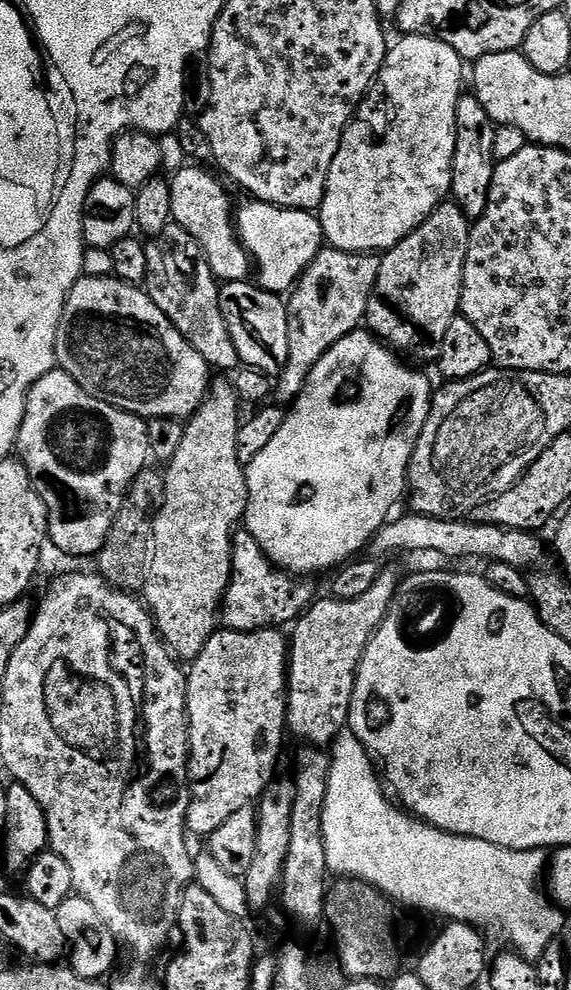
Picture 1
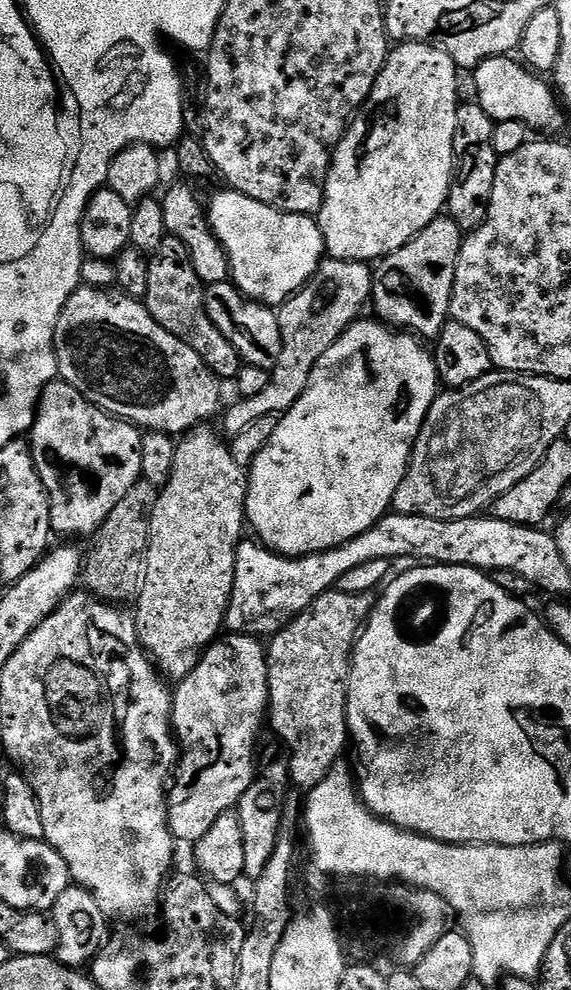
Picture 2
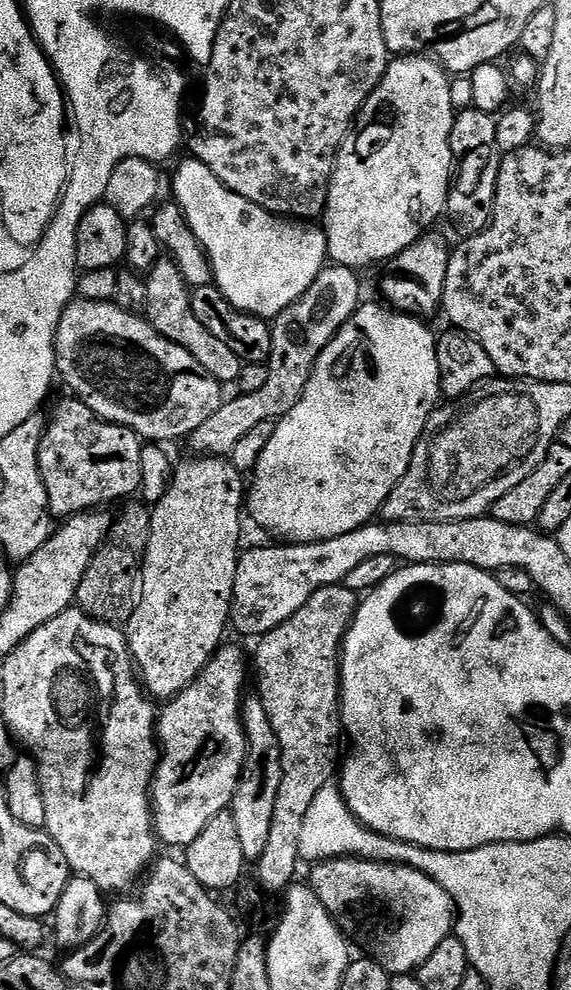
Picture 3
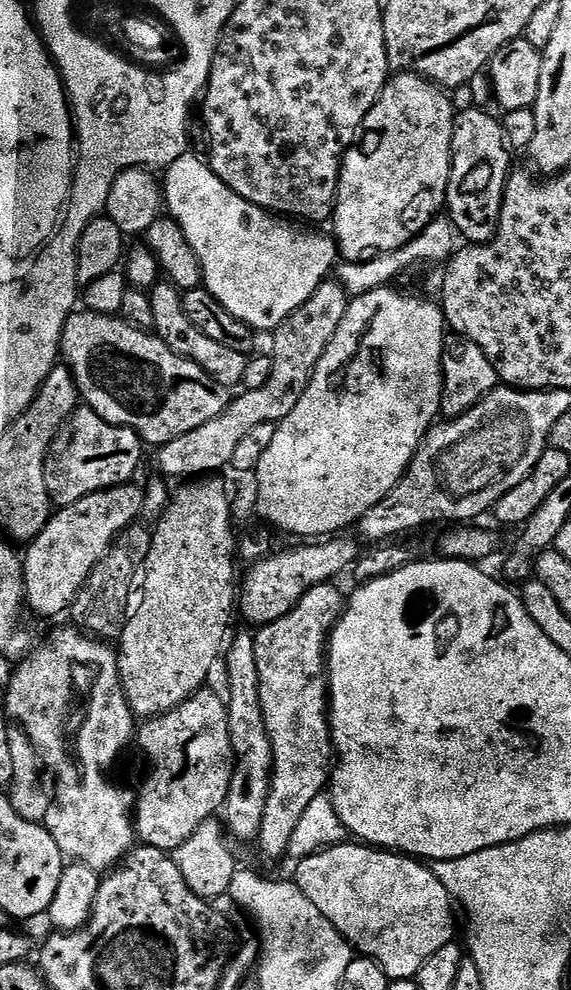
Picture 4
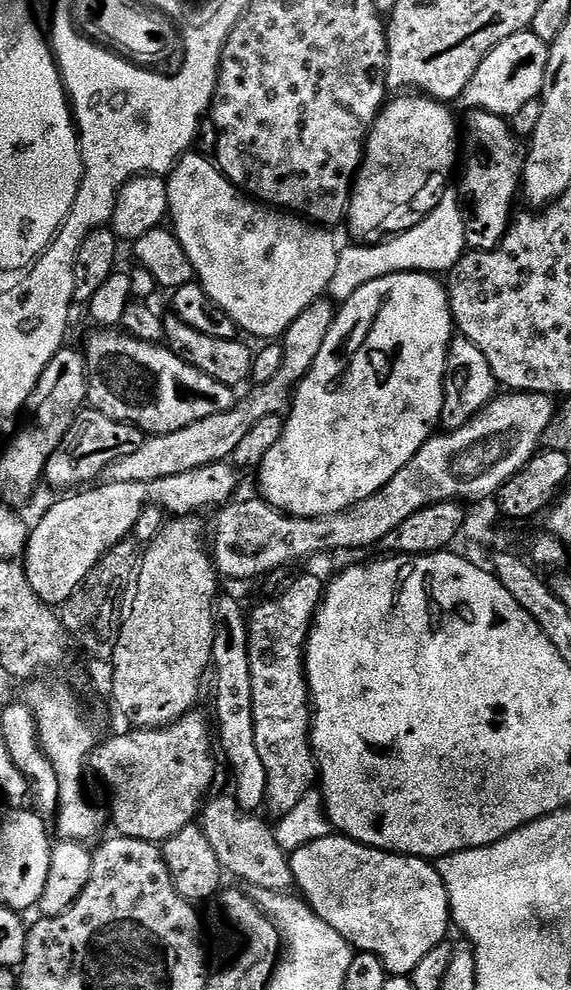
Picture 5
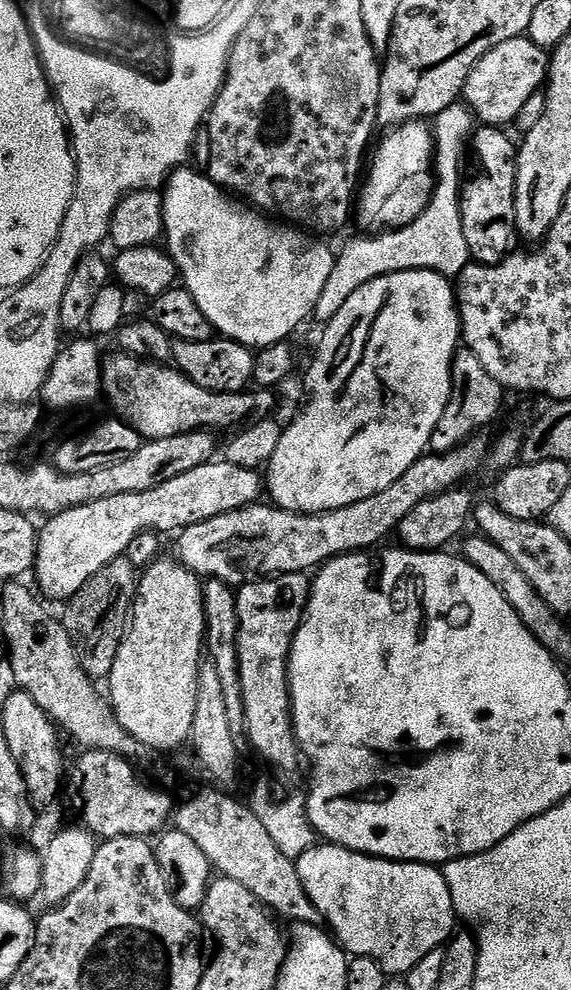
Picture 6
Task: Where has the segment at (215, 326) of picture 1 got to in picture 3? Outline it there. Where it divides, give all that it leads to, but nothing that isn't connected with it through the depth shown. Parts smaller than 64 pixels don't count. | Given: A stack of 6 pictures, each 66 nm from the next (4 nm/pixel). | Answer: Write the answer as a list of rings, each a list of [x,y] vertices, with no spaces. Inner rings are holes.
[[[161,258],[152,271],[147,273],[146,279],[148,282],[146,319],[152,323],[154,330],[158,330],[158,334],[165,336],[170,342],[182,346],[182,350],[186,350],[186,354],[191,354],[194,362],[198,362],[198,366],[209,372],[221,386],[235,385],[240,379],[245,361],[241,360],[238,354],[234,354],[234,350],[230,350],[226,342],[214,338],[214,334],[210,334],[210,330],[206,330],[206,326],[202,326],[198,318],[194,318],[192,294],[186,278],[182,278],[182,270],[178,270],[172,259]]]

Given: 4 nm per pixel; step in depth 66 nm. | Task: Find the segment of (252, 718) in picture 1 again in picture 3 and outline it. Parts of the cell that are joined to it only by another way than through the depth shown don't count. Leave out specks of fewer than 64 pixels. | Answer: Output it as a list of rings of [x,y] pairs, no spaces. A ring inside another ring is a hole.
[[[231,642],[225,643],[217,648],[216,653],[210,658],[210,662],[202,670],[202,674],[198,674],[198,678],[194,682],[190,682],[190,686],[186,686],[186,690],[182,690],[177,696],[172,697],[159,709],[158,712],[158,743],[160,745],[160,762],[156,765],[156,774],[152,782],[151,798],[152,811],[154,813],[154,831],[161,845],[169,844],[172,848],[187,849],[189,844],[194,842],[194,838],[198,838],[198,834],[202,834],[202,830],[206,830],[206,826],[210,826],[210,818],[214,818],[214,814],[229,811],[232,799],[234,798],[234,790],[240,781],[240,775],[244,769],[244,759],[248,757],[248,739],[244,733],[244,723],[240,721],[240,710],[242,701],[246,695],[248,680],[250,684],[250,676],[244,673],[244,667],[250,664],[250,660],[244,657],[244,652],[240,648],[235,648]]]

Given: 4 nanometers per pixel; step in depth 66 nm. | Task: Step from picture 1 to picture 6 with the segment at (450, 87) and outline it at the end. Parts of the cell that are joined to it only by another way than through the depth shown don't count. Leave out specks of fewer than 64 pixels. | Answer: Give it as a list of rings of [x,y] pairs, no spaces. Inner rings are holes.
[[[423,119],[397,124],[383,133],[384,141],[380,145],[375,145],[376,153],[374,148],[366,175],[358,188],[358,203],[354,208],[354,220],[364,227],[365,233],[379,234],[385,230],[405,228],[426,210],[434,187],[436,141],[433,129],[425,124]]]

